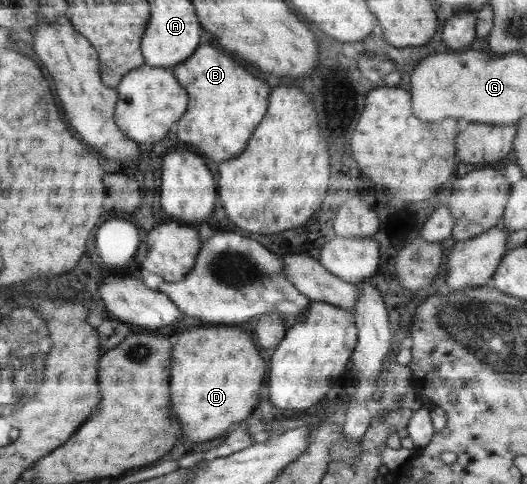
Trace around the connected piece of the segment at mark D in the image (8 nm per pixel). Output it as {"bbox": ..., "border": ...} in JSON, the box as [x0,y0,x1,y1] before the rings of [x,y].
{"bbox":[171,325,266,443],"border":[[[233,325],[193,329],[178,336],[177,345],[173,344],[171,350],[171,409],[173,417],[181,425],[181,439],[189,443],[203,443],[225,435],[233,423],[251,415],[259,403],[266,362],[261,359],[258,346],[251,341],[251,335]]]}

